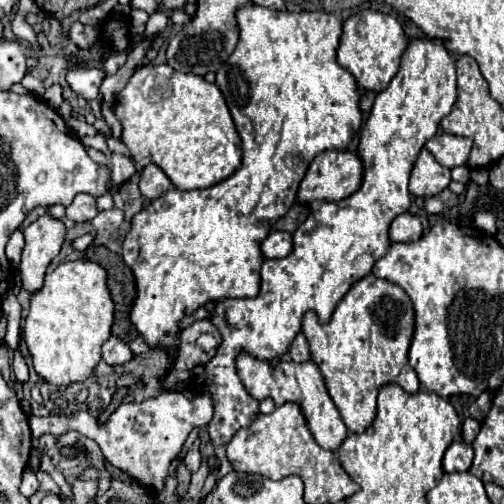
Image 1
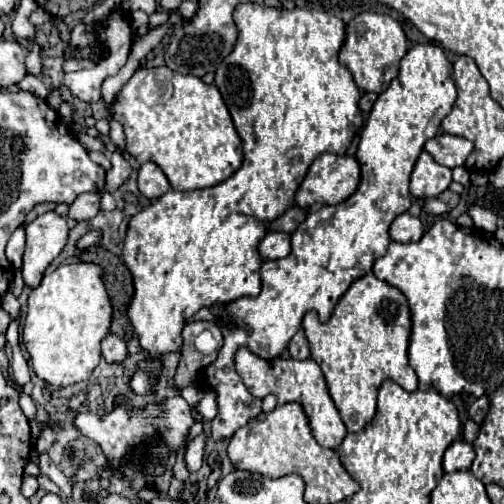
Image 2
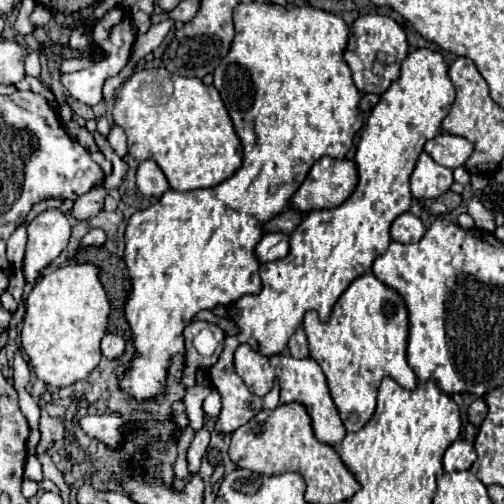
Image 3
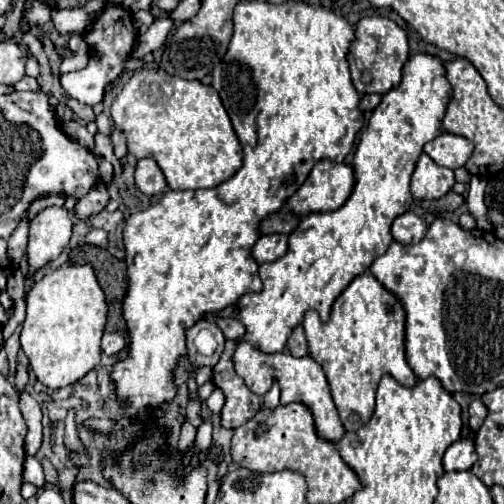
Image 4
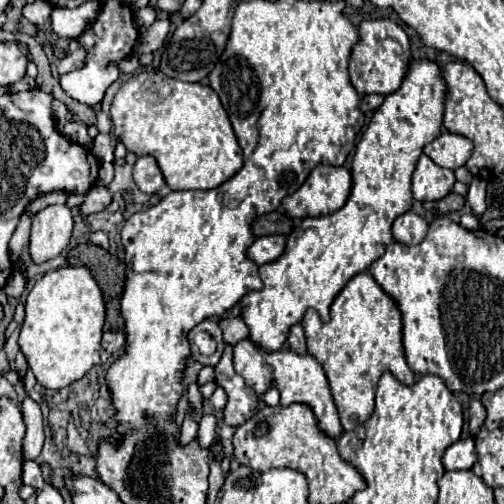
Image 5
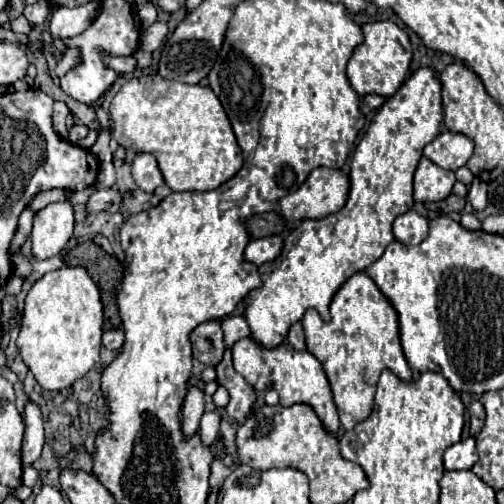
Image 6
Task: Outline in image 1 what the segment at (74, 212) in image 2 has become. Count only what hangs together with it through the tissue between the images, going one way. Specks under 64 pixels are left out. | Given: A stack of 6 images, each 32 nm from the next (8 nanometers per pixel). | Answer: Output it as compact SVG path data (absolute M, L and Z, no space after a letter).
M78 194L70 206L66 206L66 218L72 222L88 222L98 214L96 198L88 194Z

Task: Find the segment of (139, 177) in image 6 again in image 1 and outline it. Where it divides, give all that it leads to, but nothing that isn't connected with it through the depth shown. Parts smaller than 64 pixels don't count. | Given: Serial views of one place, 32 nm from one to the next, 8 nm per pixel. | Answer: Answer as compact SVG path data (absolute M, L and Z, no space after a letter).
M148 164L142 170L142 178L140 178L140 192L148 198L148 200L156 200L160 196L164 196L168 192L168 188L172 188L170 178L154 164Z

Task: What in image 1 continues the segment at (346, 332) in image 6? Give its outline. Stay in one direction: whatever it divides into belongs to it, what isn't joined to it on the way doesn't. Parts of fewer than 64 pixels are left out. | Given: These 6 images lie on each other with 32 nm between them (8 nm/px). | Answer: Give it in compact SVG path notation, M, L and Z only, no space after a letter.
M374 274L364 276L340 300L328 324L320 324L316 320L316 312L306 312L302 322L302 332L310 344L312 362L320 368L330 398L334 400L348 432L360 434L368 428L368 424L372 424L376 414L376 396L382 386L398 384L408 394L416 394L420 388L420 380L414 368L408 364L408 348L414 336L414 308L408 294L394 282L376 278Z

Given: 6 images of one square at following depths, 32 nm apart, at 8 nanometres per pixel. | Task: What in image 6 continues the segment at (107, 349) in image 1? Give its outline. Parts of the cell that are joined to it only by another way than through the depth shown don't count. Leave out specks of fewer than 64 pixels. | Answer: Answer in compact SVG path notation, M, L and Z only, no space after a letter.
M108 330L102 336L102 344L108 350L120 350L124 344L124 332L122 330Z

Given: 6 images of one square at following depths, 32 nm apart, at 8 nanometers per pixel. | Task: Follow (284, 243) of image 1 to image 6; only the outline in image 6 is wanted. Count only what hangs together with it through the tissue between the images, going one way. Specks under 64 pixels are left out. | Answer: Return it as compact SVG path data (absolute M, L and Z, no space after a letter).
M266 236L266 238L252 240L244 254L248 262L262 266L264 262L272 262L280 254L282 246L284 246L284 240L280 236Z

